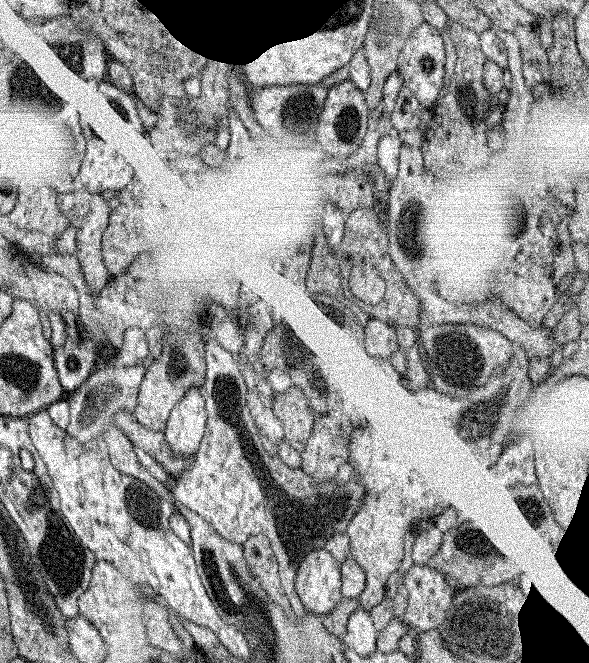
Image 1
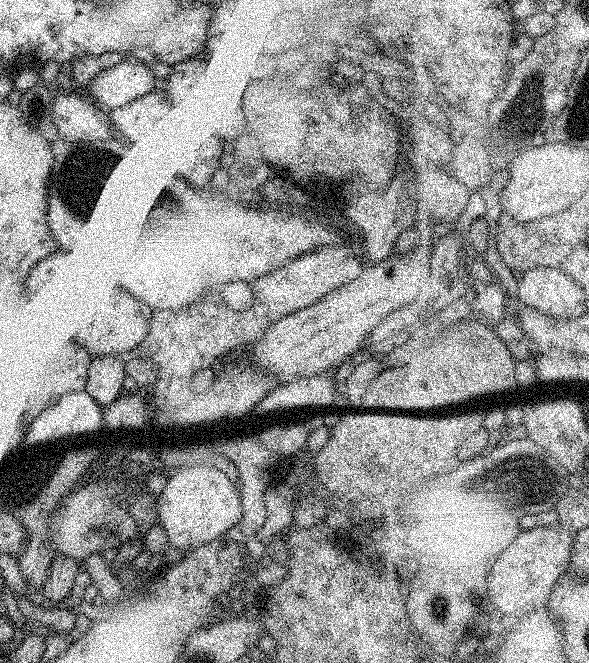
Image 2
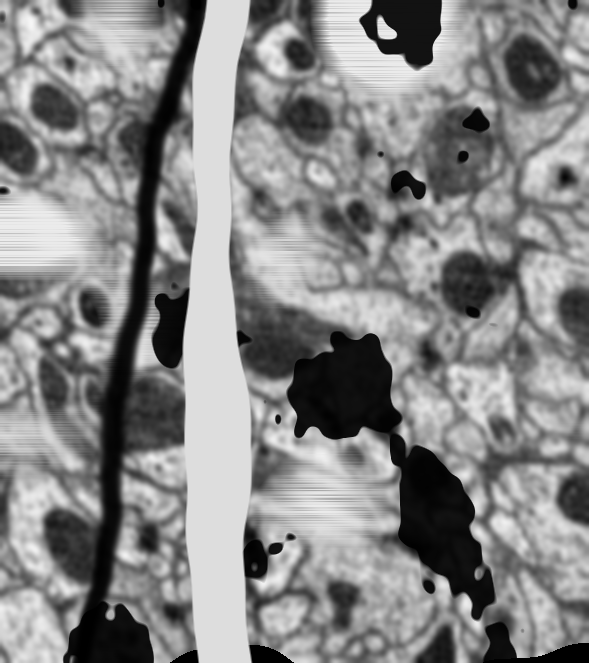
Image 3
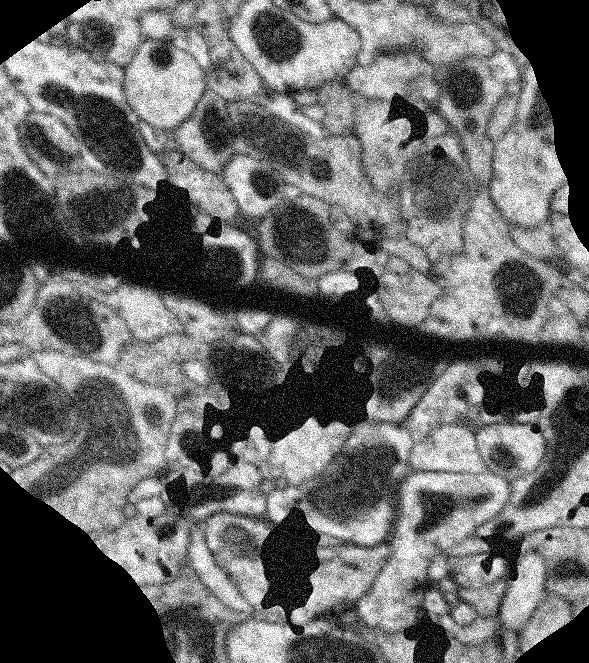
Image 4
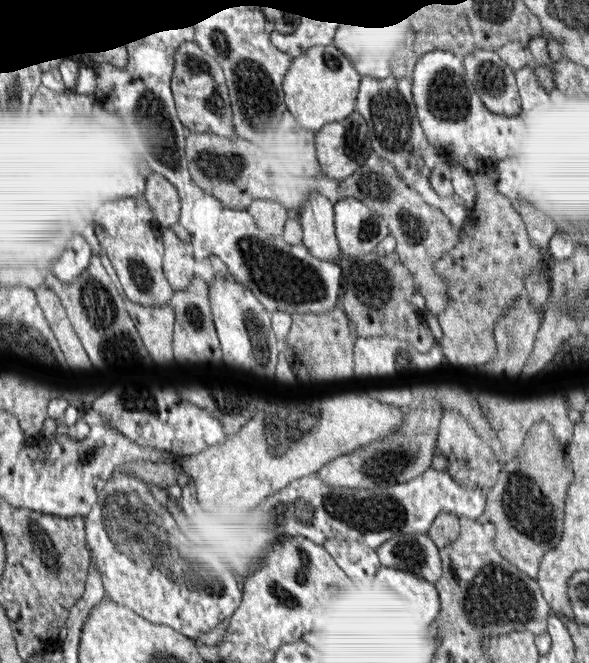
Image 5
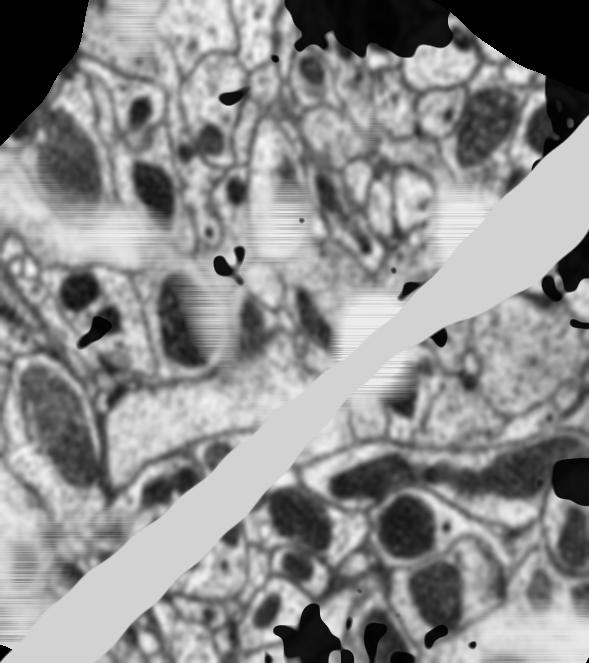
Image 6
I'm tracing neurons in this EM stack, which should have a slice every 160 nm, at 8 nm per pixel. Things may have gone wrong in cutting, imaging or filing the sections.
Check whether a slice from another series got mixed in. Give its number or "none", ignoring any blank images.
2

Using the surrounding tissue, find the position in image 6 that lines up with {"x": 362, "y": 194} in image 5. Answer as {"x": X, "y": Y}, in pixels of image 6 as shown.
{"x": 427, "y": 166}

